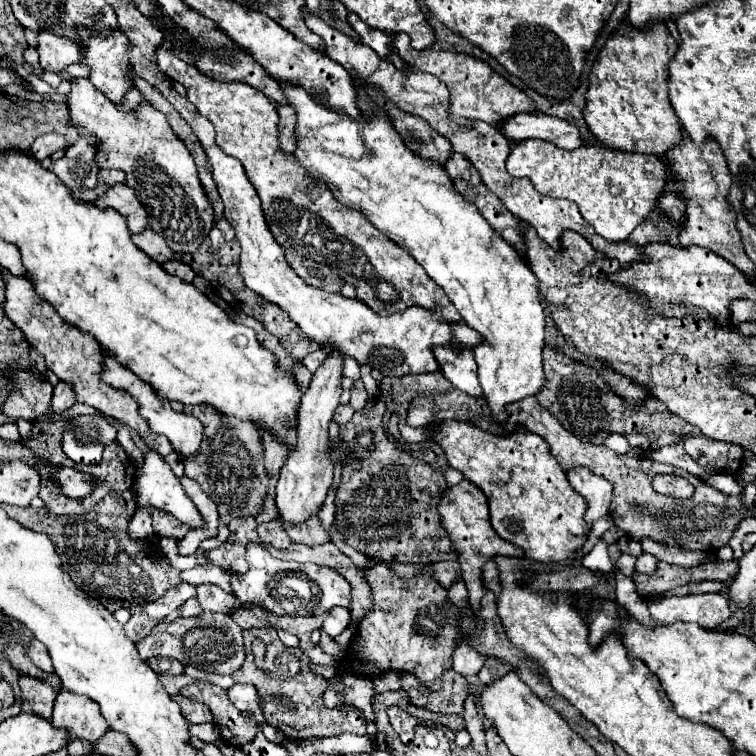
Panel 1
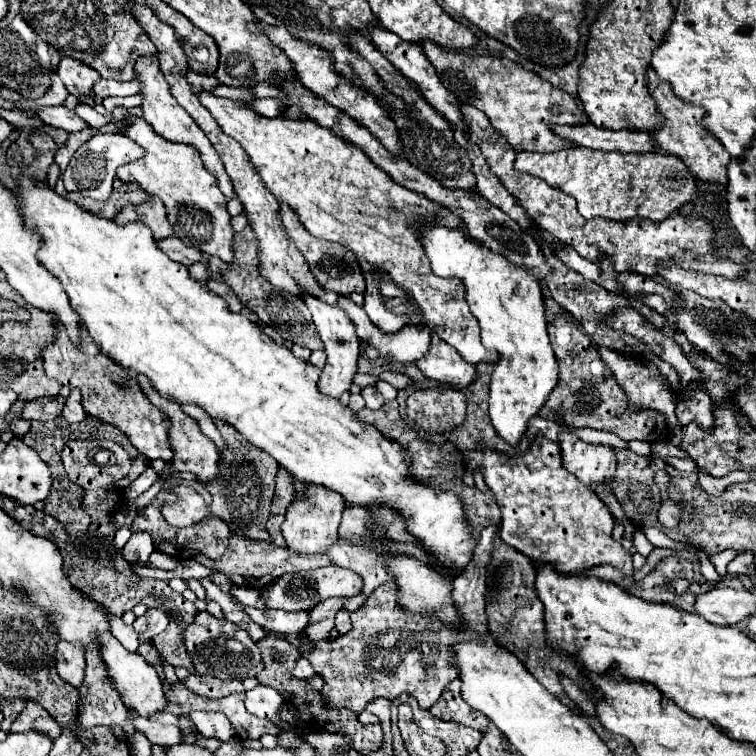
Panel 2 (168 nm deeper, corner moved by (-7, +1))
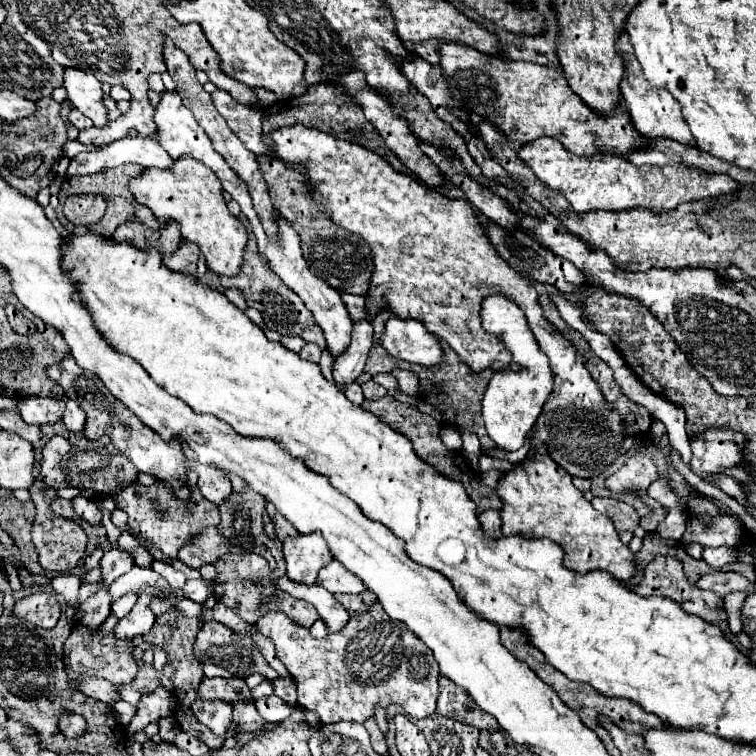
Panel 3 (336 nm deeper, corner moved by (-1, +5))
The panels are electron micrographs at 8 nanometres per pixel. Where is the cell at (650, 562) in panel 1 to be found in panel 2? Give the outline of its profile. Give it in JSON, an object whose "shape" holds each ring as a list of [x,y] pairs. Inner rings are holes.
{"shape":[[[637,527],[635,533],[633,533],[633,545],[635,545],[635,549],[637,549],[643,557],[647,557],[647,555],[653,551],[653,545],[647,541],[647,537],[645,537],[645,533],[643,533],[641,527]]]}

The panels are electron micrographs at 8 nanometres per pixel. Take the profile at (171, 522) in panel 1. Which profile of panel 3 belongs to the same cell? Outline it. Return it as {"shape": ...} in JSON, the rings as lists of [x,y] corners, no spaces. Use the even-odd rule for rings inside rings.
{"shape":[[[155,481],[153,485],[141,485],[141,483],[133,483],[129,485],[123,493],[115,495],[115,505],[119,509],[123,509],[129,515],[129,529],[139,535],[145,541],[151,541],[165,557],[169,559],[177,559],[177,551],[189,543],[189,539],[193,539],[193,535],[199,535],[205,527],[217,527],[219,525],[219,509],[217,505],[209,503],[205,497],[201,497],[201,505],[191,505],[191,511],[185,511],[183,503],[179,501],[177,507],[165,517],[157,517],[151,501],[157,499],[161,495],[161,483]]]}

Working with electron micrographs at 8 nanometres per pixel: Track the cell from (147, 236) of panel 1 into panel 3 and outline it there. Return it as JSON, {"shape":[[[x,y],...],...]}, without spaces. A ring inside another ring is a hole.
{"shape":[[[181,239],[181,247],[177,247],[177,251],[173,255],[163,255],[163,261],[169,269],[183,271],[189,275],[195,275],[197,259],[199,259],[199,251],[187,239]]]}

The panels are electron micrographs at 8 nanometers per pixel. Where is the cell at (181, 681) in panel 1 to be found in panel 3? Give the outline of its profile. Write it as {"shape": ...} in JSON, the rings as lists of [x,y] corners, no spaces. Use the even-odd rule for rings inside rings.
{"shape":[[[203,679],[201,687],[197,687],[199,699],[223,699],[223,701],[239,701],[251,699],[249,687],[243,679]]]}

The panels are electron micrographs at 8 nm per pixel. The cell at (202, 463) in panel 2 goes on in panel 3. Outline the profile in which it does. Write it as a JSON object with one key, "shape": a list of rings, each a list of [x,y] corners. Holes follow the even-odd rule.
{"shape":[[[197,465],[195,471],[199,473],[199,489],[205,499],[219,505],[223,499],[231,493],[231,481],[223,471],[217,471],[217,467],[205,467]]]}

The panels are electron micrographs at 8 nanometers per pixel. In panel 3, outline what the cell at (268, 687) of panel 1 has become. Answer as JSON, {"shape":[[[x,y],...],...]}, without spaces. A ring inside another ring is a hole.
{"shape":[[[369,719],[367,721],[367,731],[371,735],[371,745],[373,745],[373,751],[377,751],[379,755],[387,753],[387,743],[385,743],[385,735],[379,731],[375,719]]]}

